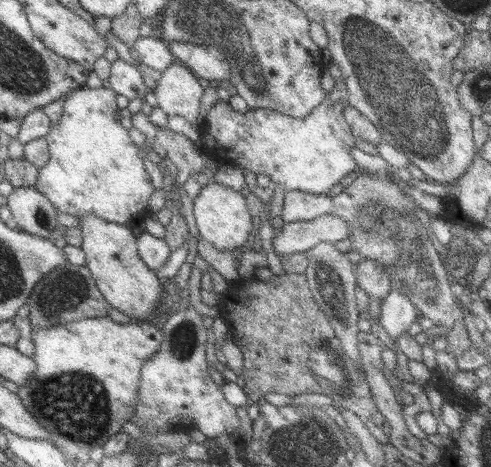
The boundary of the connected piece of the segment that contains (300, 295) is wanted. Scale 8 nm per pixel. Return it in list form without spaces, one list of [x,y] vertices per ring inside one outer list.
[[[286,273],[284,276],[274,275],[271,279],[262,282],[255,276],[247,279],[239,278],[236,282],[228,282],[228,287],[219,295],[217,305],[219,318],[228,328],[226,341],[240,341],[246,396],[253,403],[268,392],[278,392],[290,397],[302,393],[323,393],[363,422],[371,420],[376,426],[382,426],[385,418],[376,410],[373,398],[368,392],[369,386],[364,371],[344,354],[326,313],[321,311],[318,303],[313,299],[305,276]]]

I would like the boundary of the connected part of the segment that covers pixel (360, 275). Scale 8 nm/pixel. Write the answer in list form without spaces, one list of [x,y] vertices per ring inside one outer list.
[[[372,261],[359,262],[354,266],[357,285],[366,292],[370,298],[369,311],[366,316],[371,322],[379,318],[382,299],[391,291],[390,277],[388,273],[374,265]]]

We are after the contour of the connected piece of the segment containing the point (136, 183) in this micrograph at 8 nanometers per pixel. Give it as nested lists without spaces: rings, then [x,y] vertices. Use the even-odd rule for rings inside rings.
[[[107,85],[95,89],[82,86],[66,93],[60,120],[52,124],[48,134],[44,136],[49,144],[49,161],[39,170],[33,188],[46,196],[58,213],[70,214],[78,219],[93,215],[108,223],[125,225],[147,208],[148,201],[155,192],[142,161],[141,148],[128,135],[127,121],[116,121],[114,117],[114,112],[118,109],[116,95]]]

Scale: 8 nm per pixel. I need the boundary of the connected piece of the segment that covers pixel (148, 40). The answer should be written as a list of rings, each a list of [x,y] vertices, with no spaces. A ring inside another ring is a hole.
[[[156,35],[137,38],[132,47],[139,56],[138,62],[160,73],[176,62],[169,45]]]

